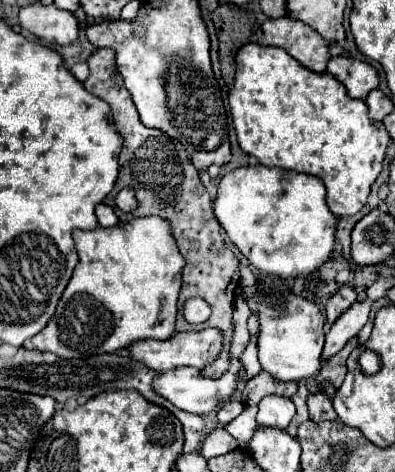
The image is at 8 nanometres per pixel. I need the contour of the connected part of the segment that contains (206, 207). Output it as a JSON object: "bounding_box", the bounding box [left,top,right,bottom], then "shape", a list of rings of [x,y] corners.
{"bounding_box":[83,49,239,343],"shape":[[[97,49],[89,59],[89,71],[91,75],[87,77],[87,81],[83,83],[83,87],[93,93],[95,97],[103,99],[105,103],[109,103],[111,107],[111,113],[113,113],[113,123],[117,127],[117,131],[123,135],[123,149],[121,149],[121,155],[119,155],[119,175],[117,175],[117,181],[115,181],[115,187],[113,191],[117,193],[123,185],[127,187],[133,187],[135,189],[135,197],[139,201],[139,207],[131,213],[123,213],[119,211],[117,217],[121,221],[129,221],[129,219],[135,219],[135,217],[143,217],[143,215],[157,215],[157,217],[163,217],[165,221],[169,221],[171,225],[171,231],[173,231],[173,239],[177,243],[177,249],[179,253],[183,255],[185,259],[185,267],[181,271],[181,279],[183,279],[183,285],[181,285],[181,293],[179,293],[179,305],[181,305],[181,311],[183,311],[183,303],[185,299],[189,297],[201,297],[209,303],[211,307],[211,317],[201,323],[201,325],[189,325],[185,319],[183,319],[183,313],[177,313],[177,323],[175,323],[175,331],[189,331],[189,329],[205,329],[205,327],[215,327],[219,329],[221,333],[227,333],[229,335],[229,343],[231,343],[231,335],[233,335],[233,325],[231,325],[231,315],[233,315],[233,301],[235,301],[235,293],[237,293],[237,287],[239,287],[239,259],[235,257],[235,253],[225,245],[223,241],[223,235],[221,235],[221,227],[213,215],[213,207],[211,207],[211,197],[205,189],[205,185],[201,183],[199,175],[197,175],[197,169],[193,167],[193,163],[189,161],[187,157],[187,151],[181,143],[177,143],[175,139],[171,139],[169,135],[165,135],[163,131],[159,129],[149,129],[145,127],[141,121],[139,121],[139,115],[135,111],[135,105],[131,103],[131,95],[127,95],[127,89],[123,87],[123,81],[119,79],[119,73],[117,73],[117,67],[115,67],[115,53],[111,53],[109,49]]]}

